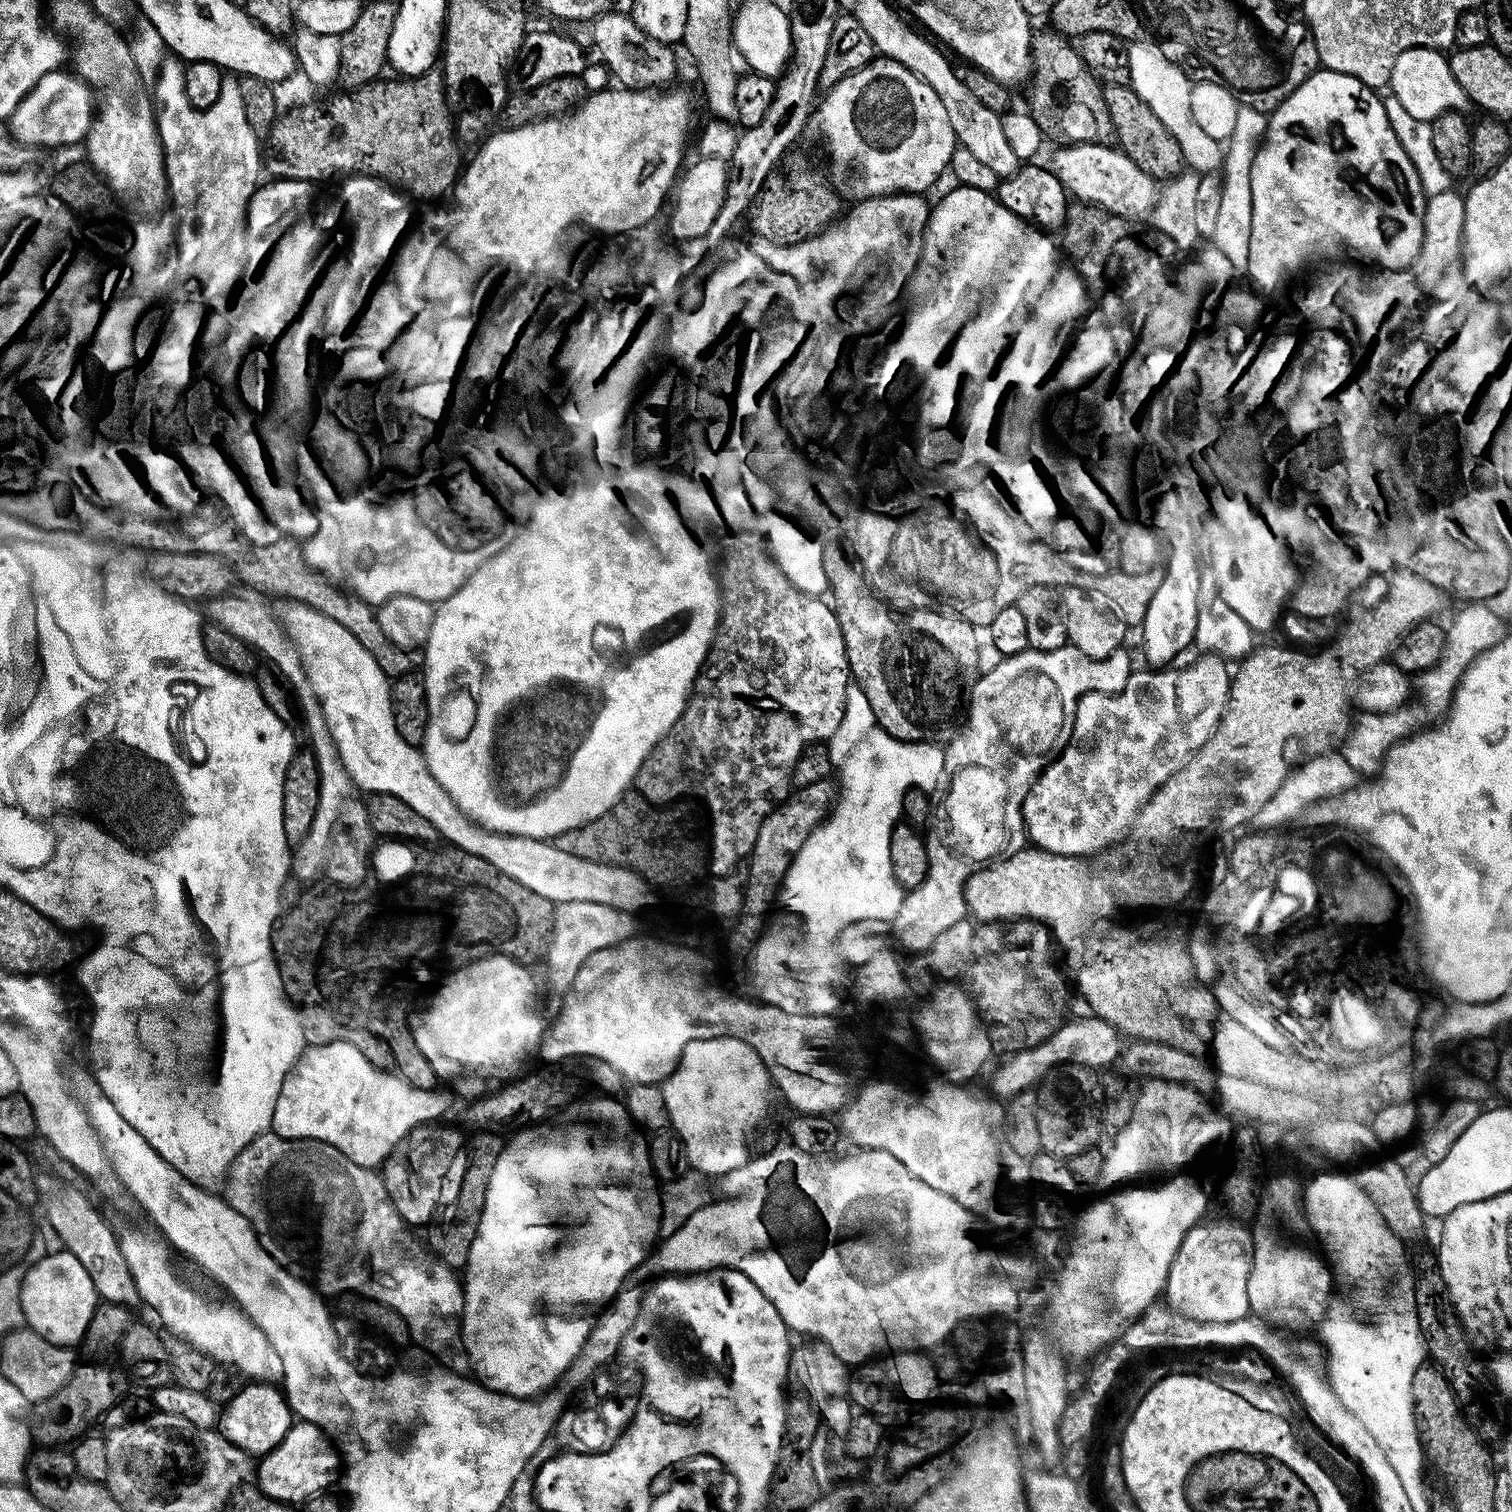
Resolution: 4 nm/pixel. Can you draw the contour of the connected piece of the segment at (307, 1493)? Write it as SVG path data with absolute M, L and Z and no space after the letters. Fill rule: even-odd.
M293 1423L286 1438L282 1438L282 1442L278 1442L278 1446L259 1461L260 1469L254 1477L255 1483L271 1499L293 1506L303 1505L314 1494L333 1487L336 1471L342 1468L342 1456L338 1448L336 1453L335 1447L337 1445L330 1439L329 1433L316 1424Z

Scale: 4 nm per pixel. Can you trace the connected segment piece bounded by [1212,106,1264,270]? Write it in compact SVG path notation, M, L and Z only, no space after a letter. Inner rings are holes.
M1240 106L1237 110L1237 122L1230 139L1232 145L1226 160L1226 174L1224 173L1223 191L1221 196L1220 212L1216 222L1215 234L1212 237L1213 245L1219 248L1237 270L1248 267L1250 226L1253 220L1252 195L1250 194L1250 172L1254 155L1254 138L1263 127L1264 120L1260 111L1249 106Z

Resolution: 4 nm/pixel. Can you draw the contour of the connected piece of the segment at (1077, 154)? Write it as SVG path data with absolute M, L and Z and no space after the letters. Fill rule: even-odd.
M1075 144L1057 147L1051 165L1069 193L1108 209L1119 216L1142 216L1157 201L1158 184L1153 175L1119 149L1103 144Z

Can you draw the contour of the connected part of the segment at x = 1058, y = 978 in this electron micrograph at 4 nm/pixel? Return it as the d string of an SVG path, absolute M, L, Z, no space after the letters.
M1021 918L979 925L978 951L970 965L970 992L993 1049L1011 1054L1032 1048L1045 1040L1049 1029L1061 1019L1068 1004L1068 984L1056 965L1053 944L1052 933L1038 920Z

